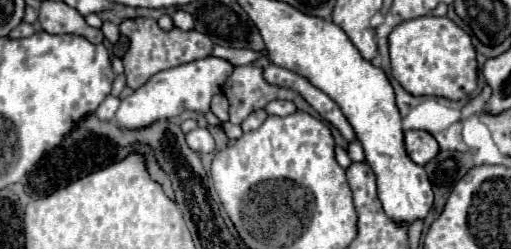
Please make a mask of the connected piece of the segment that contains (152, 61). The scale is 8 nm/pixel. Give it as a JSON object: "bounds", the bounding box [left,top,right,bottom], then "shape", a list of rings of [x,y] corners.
{"bounds":[120,18,214,88],"shape":[[[130,18],[124,20],[120,24],[120,34],[128,36],[130,40],[130,48],[126,50],[122,62],[124,62],[124,74],[126,74],[126,84],[130,88],[140,88],[144,86],[150,76],[154,76],[156,72],[198,60],[198,58],[206,58],[212,54],[214,50],[214,42],[204,36],[202,32],[196,30],[180,30],[180,28],[172,28],[172,30],[162,30],[154,18]]]}

